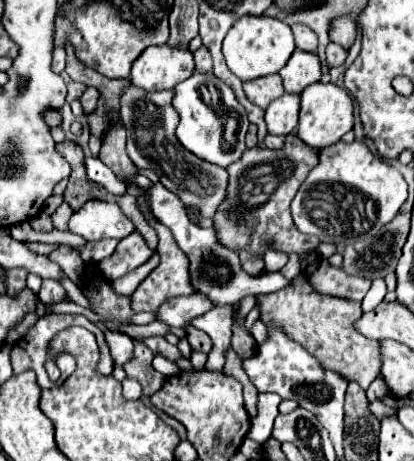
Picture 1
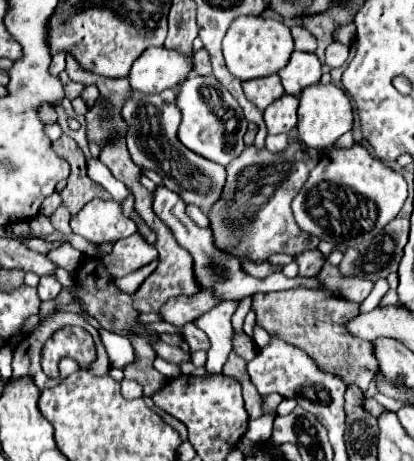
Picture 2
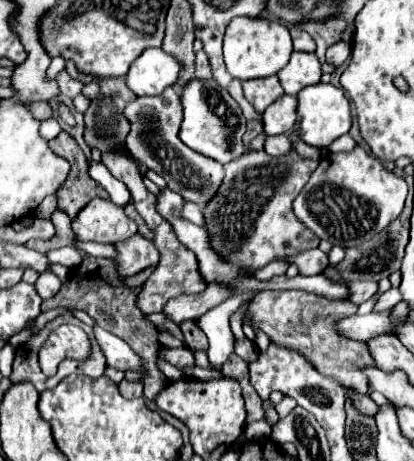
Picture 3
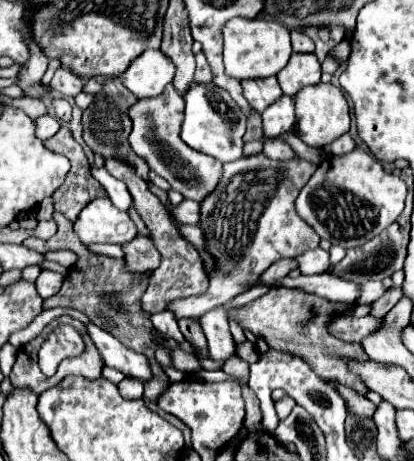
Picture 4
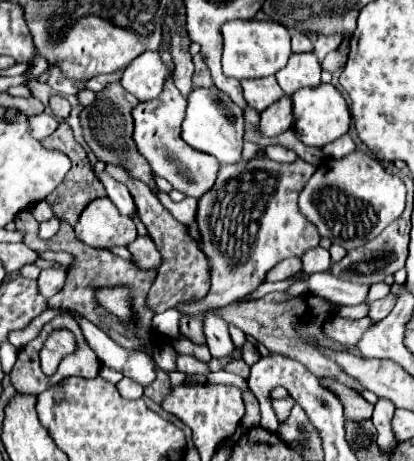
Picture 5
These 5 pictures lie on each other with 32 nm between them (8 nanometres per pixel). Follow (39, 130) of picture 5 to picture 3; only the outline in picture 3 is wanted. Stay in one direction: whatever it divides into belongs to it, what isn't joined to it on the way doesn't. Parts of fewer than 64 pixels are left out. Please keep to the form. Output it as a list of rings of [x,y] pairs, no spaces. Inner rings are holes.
[[[44,120],[42,126],[40,126],[40,134],[42,134],[44,138],[48,138],[48,140],[56,138],[56,136],[60,134],[60,124],[58,124],[58,120]]]

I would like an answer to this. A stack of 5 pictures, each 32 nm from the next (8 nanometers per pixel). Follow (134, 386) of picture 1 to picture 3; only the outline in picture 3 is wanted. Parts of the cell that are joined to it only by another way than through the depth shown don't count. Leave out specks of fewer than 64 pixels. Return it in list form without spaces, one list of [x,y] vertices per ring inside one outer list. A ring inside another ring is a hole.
[[[122,380],[120,382],[120,394],[124,398],[140,398],[142,396],[142,384],[140,382],[130,382],[130,380]]]

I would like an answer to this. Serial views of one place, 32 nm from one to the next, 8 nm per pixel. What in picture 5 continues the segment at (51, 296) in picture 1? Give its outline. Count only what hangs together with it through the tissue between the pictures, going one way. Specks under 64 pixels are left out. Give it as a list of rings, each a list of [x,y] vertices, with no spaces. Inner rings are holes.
[[[42,270],[38,276],[38,290],[42,296],[54,296],[56,292],[60,292],[60,288],[64,286],[66,280],[66,270]]]

